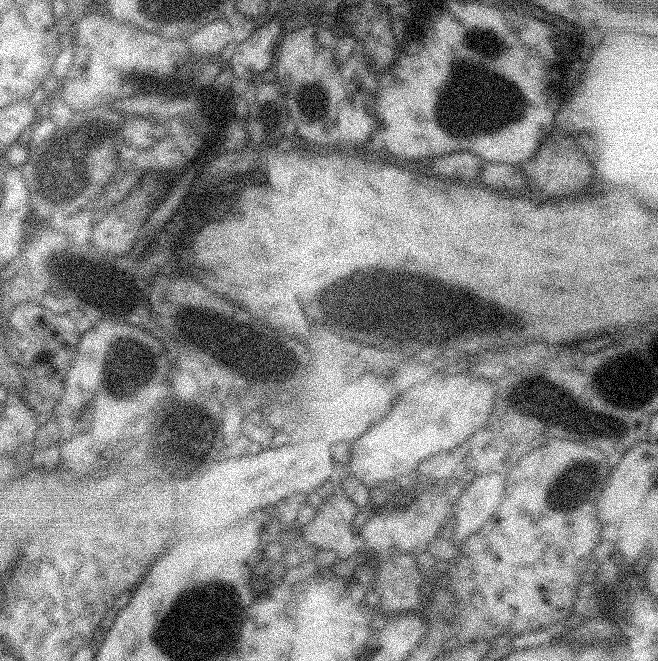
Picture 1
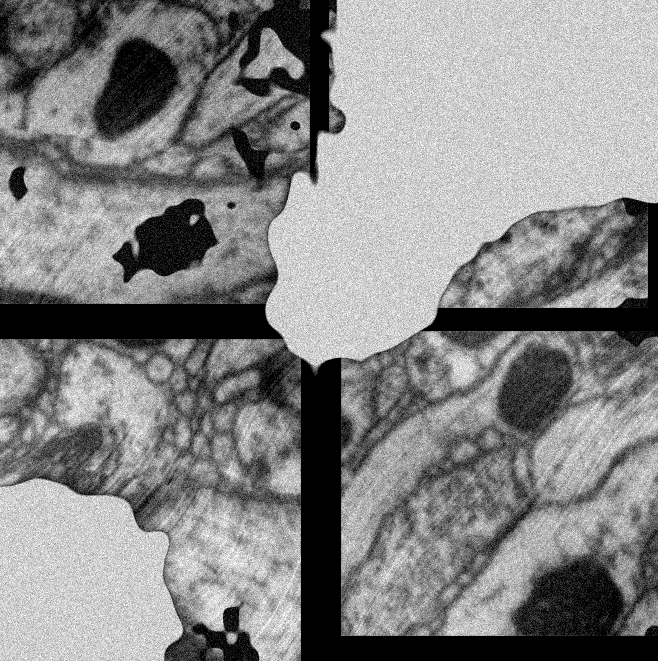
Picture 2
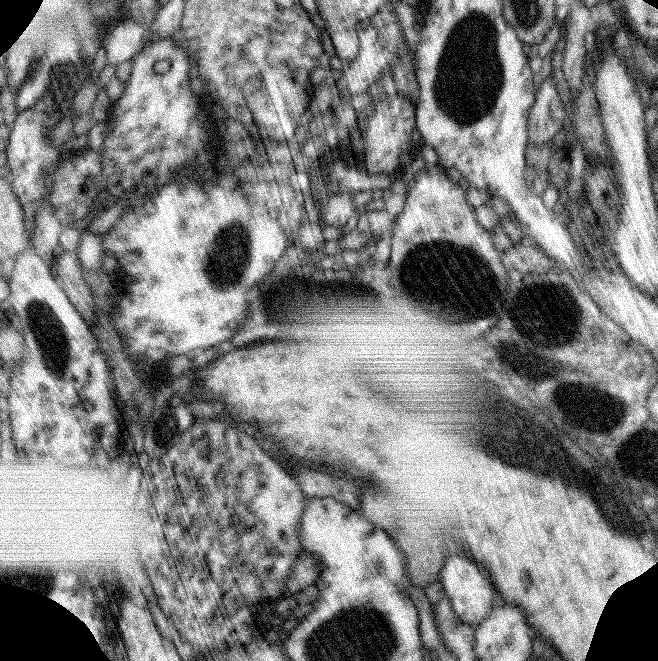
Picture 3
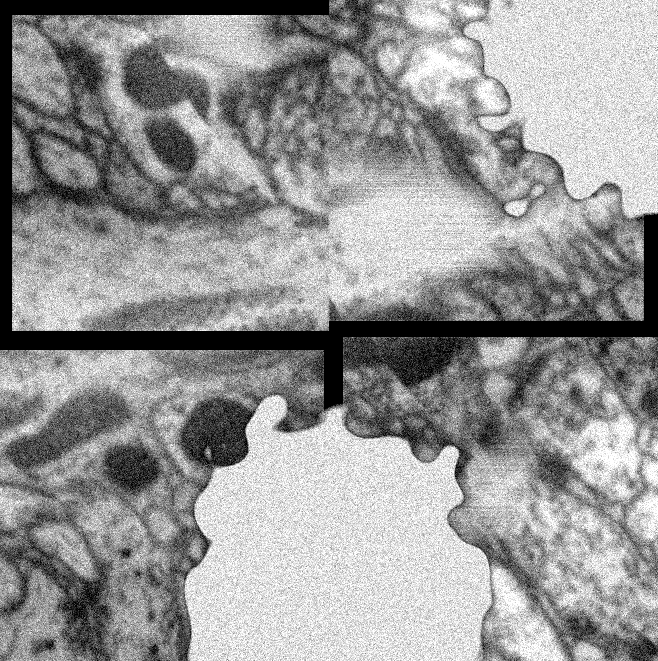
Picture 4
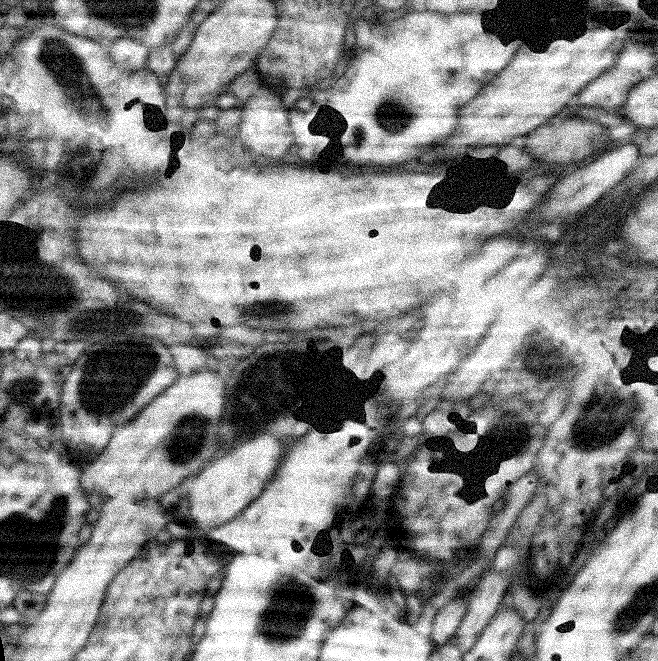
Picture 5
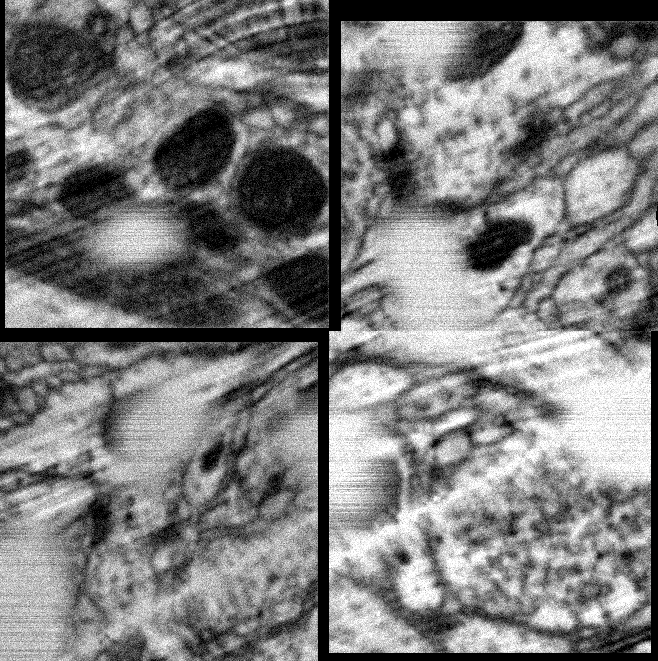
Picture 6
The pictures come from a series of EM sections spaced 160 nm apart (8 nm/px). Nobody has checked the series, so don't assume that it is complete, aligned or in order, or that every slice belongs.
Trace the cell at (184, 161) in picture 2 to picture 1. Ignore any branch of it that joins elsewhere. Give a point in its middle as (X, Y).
(464, 165)

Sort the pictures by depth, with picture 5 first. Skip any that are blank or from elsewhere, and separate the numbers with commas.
5, 2, 1, 4, 3, 6

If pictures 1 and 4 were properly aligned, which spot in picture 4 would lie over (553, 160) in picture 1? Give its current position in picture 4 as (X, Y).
(115, 173)

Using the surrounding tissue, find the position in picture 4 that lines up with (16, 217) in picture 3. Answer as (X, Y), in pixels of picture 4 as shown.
(615, 306)

